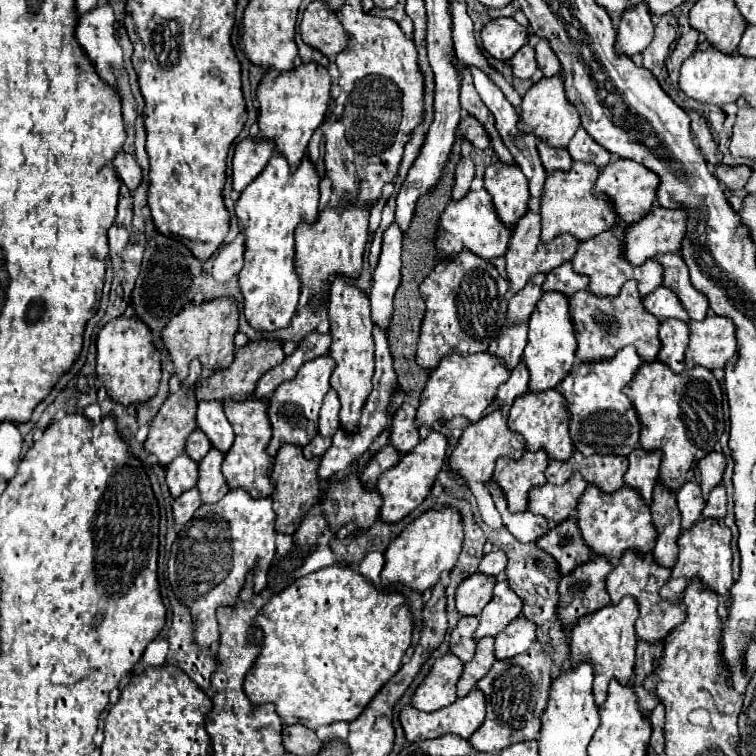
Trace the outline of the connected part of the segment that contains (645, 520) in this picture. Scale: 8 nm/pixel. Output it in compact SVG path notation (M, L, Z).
M589 484L573 512L573 518L579 524L579 530L581 530L581 536L587 548L593 554L603 556L607 560L619 560L627 550L643 556L651 552L657 540L657 532L651 522L649 506L641 500L637 492L633 492L627 486L623 486L615 494L603 494L599 488Z

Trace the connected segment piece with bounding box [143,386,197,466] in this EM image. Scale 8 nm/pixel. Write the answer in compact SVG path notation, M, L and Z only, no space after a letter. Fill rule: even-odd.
M181 386L179 392L169 394L157 416L149 424L145 450L157 456L159 466L167 466L185 448L187 436L195 430L195 390Z

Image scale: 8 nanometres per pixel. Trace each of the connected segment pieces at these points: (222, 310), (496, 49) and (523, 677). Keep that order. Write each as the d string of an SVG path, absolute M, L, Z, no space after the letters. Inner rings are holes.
M221 298L221 300L211 300L203 302L201 306L187 304L183 312L179 312L171 322L163 328L161 340L165 342L165 348L169 352L169 360L173 362L173 374L179 376L181 382L187 378L189 362L193 358L201 360L203 366L203 378L211 376L215 370L227 368L233 362L233 338L237 334L239 326L239 310L233 300Z
M497 18L481 30L483 48L497 60L509 60L513 54L527 44L527 28L513 18Z
M535 648L535 650L523 652L519 656L513 656L511 660L497 660L493 664L493 668L487 672L487 676L479 680L477 688L485 694L485 700L487 700L487 718L481 724L481 728L477 728L473 732L473 736L469 738L469 744L477 752L499 754L507 744L533 740L535 734L541 728L541 714L543 714L543 708L547 706L547 698L549 698L549 688L551 688L551 652L543 652L541 648Z

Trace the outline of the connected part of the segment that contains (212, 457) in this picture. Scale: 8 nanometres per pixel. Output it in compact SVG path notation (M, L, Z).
M211 448L209 454L199 462L199 480L197 480L197 490L201 494L203 504L213 504L219 502L227 492L229 486L223 480L221 474L221 464L223 464L223 452Z

